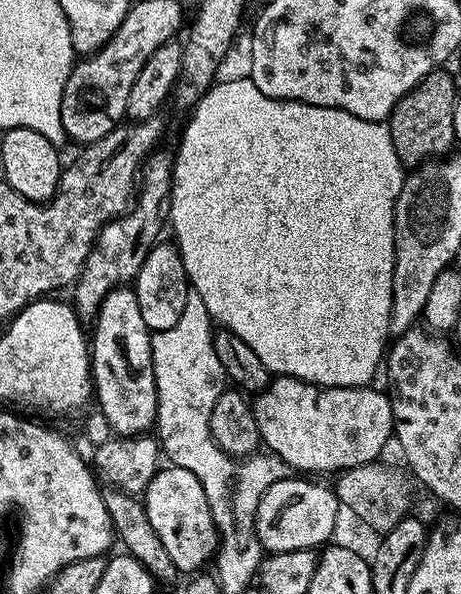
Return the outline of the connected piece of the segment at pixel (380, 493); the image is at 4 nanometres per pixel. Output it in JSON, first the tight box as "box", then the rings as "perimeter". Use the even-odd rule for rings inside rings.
{"box":[333,460,415,537],"perimeter":[[[377,460],[346,469],[336,476],[337,483],[334,482],[333,485],[339,504],[352,508],[375,533],[382,537],[410,516],[413,487],[415,488],[410,472],[402,464],[399,466],[384,463]]]}

